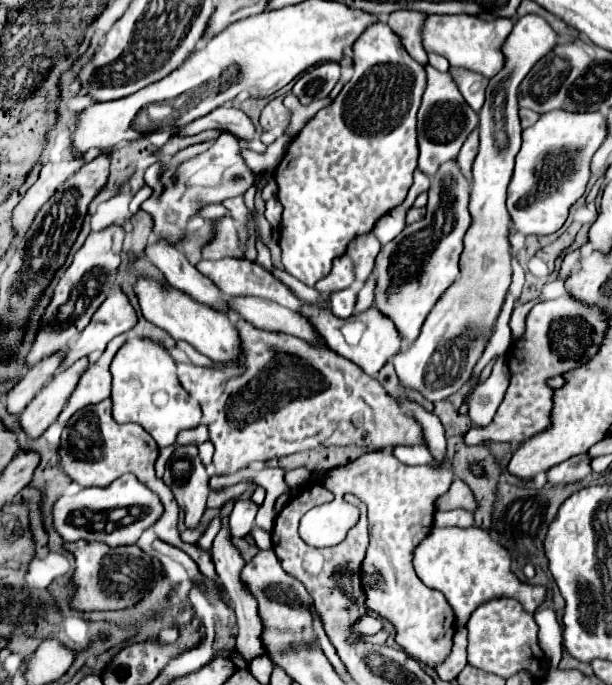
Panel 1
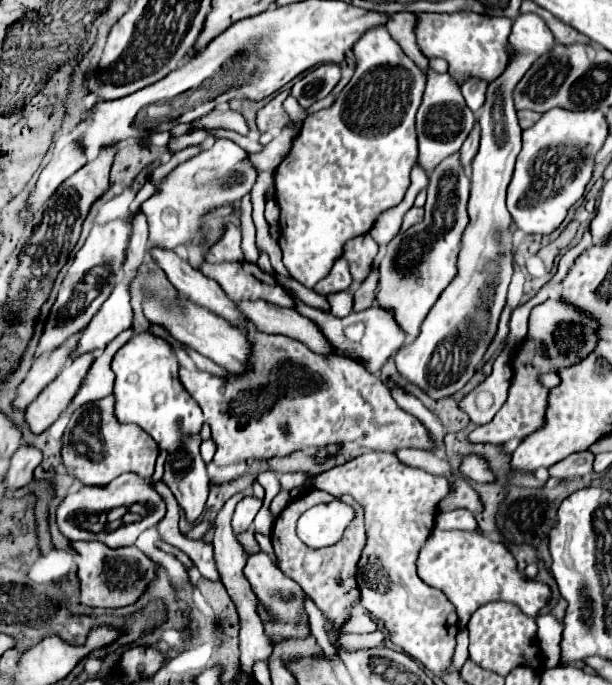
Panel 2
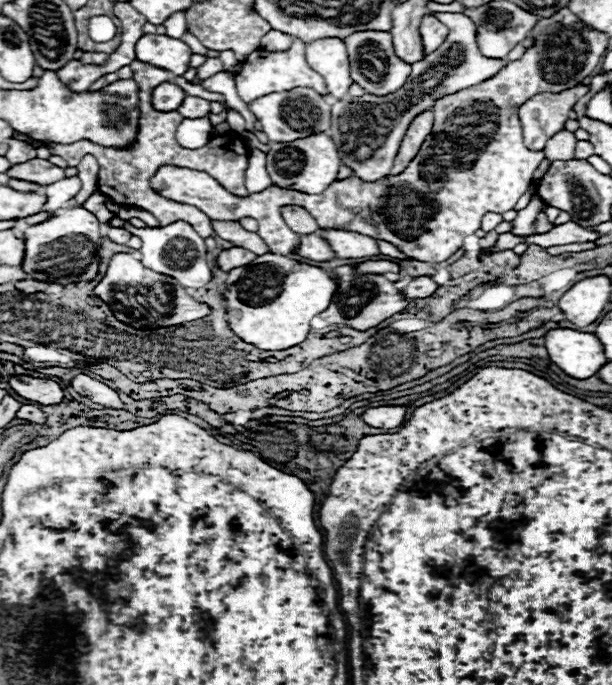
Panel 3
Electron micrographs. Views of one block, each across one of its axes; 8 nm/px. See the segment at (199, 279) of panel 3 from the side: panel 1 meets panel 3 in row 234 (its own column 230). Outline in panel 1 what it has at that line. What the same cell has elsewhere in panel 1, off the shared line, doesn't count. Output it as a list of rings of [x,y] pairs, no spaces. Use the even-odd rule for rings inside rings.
[[[224,132],[216,142],[196,158],[186,160],[178,166],[174,180],[164,184],[162,194],[152,194],[142,202],[142,210],[154,220],[150,240],[166,240],[166,244],[180,244],[188,236],[188,222],[198,216],[204,206],[222,204],[222,200],[242,196],[254,184],[254,172],[244,164],[240,156],[240,146],[230,132]]]

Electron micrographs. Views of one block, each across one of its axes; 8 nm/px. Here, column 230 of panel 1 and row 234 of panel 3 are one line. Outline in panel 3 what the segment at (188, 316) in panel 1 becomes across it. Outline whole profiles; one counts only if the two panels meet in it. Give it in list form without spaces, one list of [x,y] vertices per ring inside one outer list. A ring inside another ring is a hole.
[[[320,230],[320,236],[328,240],[332,250],[336,250],[336,258],[370,258],[380,254],[376,240],[364,234],[344,230]]]

